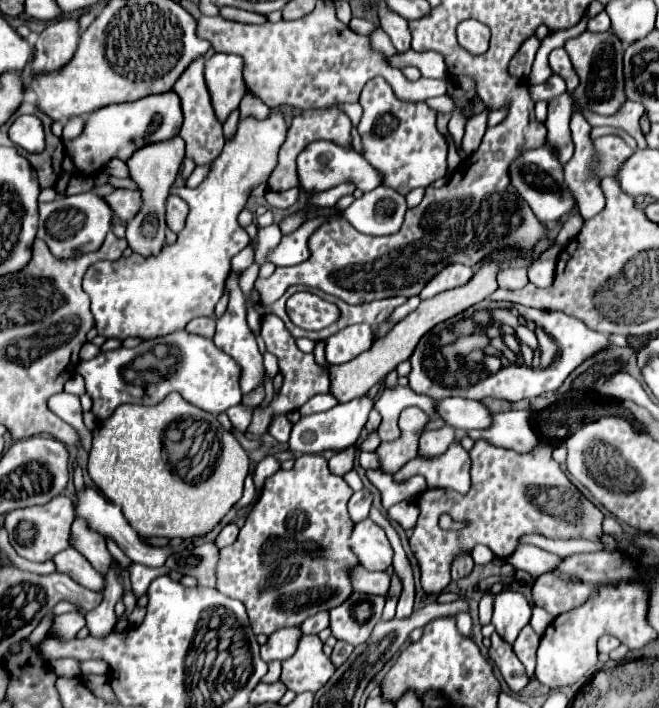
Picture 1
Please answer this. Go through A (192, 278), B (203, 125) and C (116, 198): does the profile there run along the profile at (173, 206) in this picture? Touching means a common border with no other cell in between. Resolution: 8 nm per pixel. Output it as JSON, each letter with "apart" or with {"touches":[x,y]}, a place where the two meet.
{"A":{"touches":[188,210]},"B":"apart","C":"apart"}

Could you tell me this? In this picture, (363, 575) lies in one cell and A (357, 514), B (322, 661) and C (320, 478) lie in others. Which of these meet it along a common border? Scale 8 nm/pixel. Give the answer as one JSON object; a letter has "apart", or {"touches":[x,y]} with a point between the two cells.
{"A":"apart","B":"apart","C":{"touches":[353,577]}}

